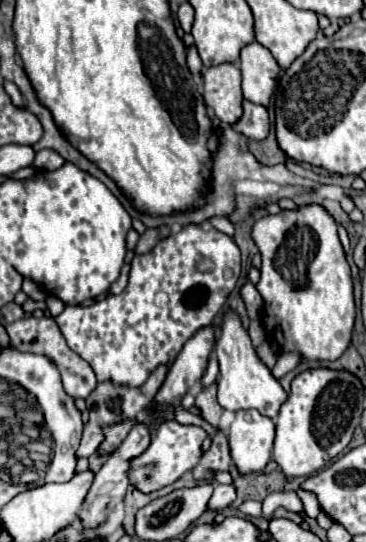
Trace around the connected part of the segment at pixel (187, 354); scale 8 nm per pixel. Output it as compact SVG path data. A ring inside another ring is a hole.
M205 325L201 331L197 331L181 349L173 365L169 367L169 373L155 395L157 405L171 405L173 399L179 399L183 393L200 391L200 379L207 367L207 357L215 347L215 327Z

